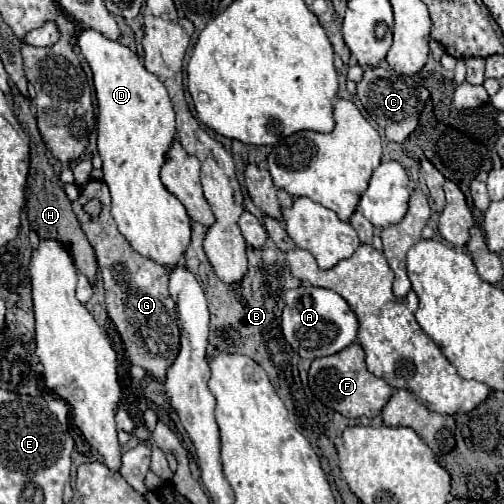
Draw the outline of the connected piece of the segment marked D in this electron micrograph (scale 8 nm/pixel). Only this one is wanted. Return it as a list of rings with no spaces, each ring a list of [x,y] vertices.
[[[86,29],[78,37],[80,51],[88,61],[92,75],[94,75],[94,89],[98,99],[98,153],[102,157],[102,171],[104,183],[110,189],[112,197],[112,217],[118,225],[118,231],[128,239],[132,249],[142,257],[148,257],[168,269],[174,269],[182,255],[186,253],[190,239],[192,239],[192,221],[184,209],[184,205],[164,189],[160,181],[160,169],[168,159],[168,149],[176,137],[176,123],[174,123],[174,109],[168,97],[164,83],[144,69],[138,61],[136,53],[124,47],[118,41],[110,41],[98,31]]]

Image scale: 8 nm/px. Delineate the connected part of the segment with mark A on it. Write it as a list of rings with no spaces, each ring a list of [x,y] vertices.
[[[304,283],[298,289],[290,289],[284,293],[282,333],[300,357],[316,359],[334,355],[354,343],[358,335],[358,319],[336,291]]]

